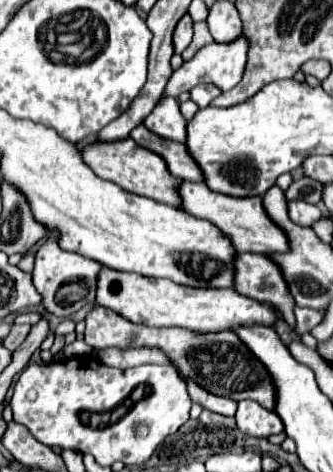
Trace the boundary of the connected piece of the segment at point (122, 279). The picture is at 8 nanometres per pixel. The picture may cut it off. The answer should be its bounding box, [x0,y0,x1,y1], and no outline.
[96,267,276,333]

